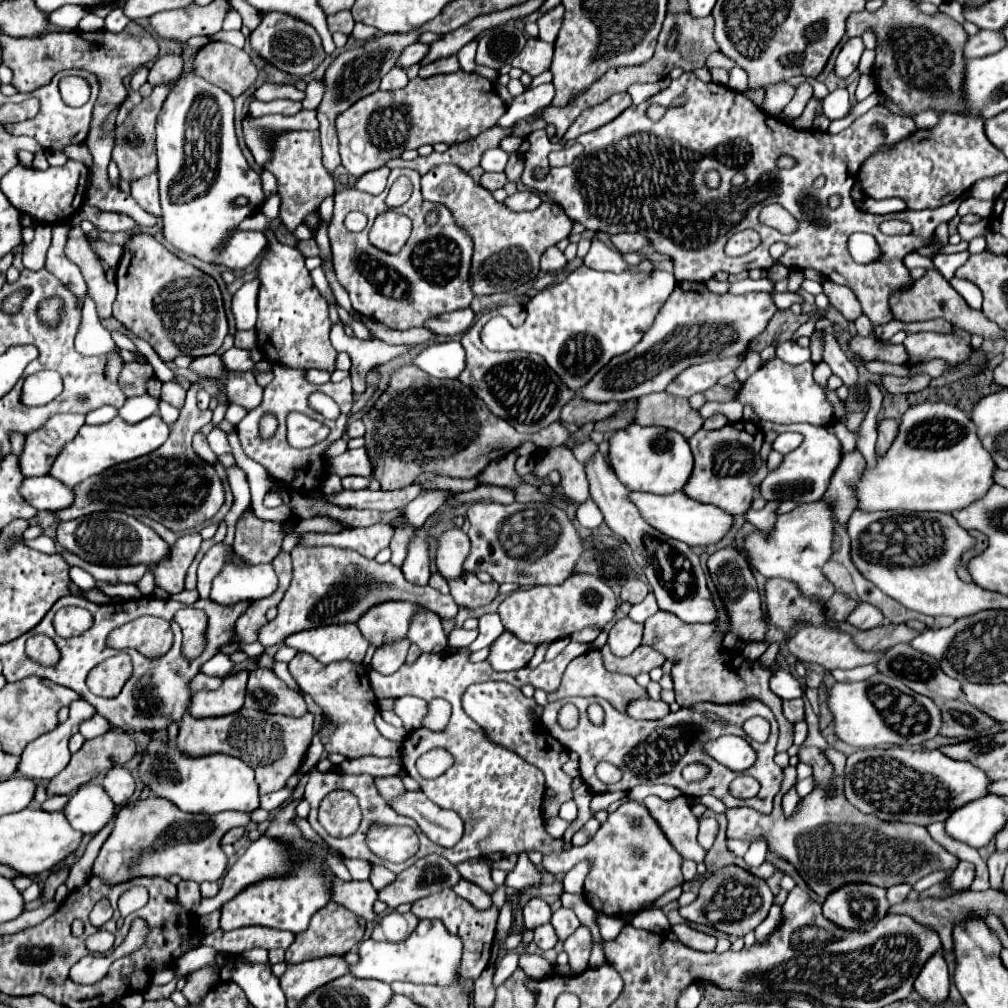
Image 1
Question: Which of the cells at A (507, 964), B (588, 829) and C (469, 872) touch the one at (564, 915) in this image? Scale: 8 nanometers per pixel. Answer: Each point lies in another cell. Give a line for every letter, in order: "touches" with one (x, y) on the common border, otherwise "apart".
A: apart
B: apart
C: apart

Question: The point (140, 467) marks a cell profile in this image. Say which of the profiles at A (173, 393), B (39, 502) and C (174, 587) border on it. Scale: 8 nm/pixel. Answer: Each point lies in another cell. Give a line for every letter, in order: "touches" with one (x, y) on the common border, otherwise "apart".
A: touches (184, 400)
B: touches (71, 504)
C: touches (187, 532)

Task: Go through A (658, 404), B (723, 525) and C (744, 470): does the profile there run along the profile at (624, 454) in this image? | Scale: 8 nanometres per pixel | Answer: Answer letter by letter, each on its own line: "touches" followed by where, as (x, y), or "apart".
A: touches (661, 426)
B: touches (656, 493)
C: touches (693, 463)

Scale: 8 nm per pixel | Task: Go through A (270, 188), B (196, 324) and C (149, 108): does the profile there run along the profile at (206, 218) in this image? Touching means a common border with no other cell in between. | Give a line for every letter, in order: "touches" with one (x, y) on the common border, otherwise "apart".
A: touches (262, 187)
B: touches (168, 245)
C: touches (155, 125)

